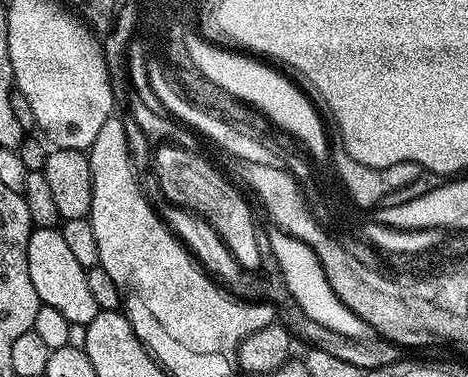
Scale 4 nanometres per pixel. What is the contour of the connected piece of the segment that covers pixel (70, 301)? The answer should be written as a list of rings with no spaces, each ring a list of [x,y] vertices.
[[[57,227],[34,228],[31,231],[28,238],[28,274],[32,274],[32,286],[36,286],[39,301],[52,306],[52,310],[60,310],[72,326],[90,324],[100,311],[96,298],[92,298],[88,290],[86,270],[80,262],[76,262],[72,249],[64,242],[64,234]]]

